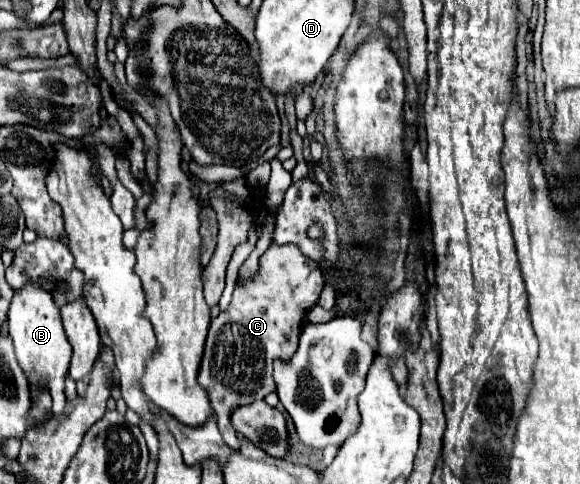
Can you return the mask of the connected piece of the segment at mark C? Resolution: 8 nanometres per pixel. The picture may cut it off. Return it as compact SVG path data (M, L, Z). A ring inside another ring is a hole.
M272 244L260 258L258 274L242 288L236 288L228 310L212 320L198 370L198 384L208 392L226 444L238 444L238 434L230 424L230 412L236 406L262 400L276 390L272 378L274 360L292 358L298 348L300 324L306 310L318 302L322 288L324 276L314 260L304 258L294 244Z

